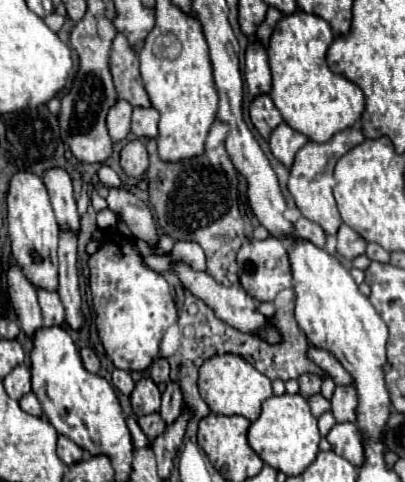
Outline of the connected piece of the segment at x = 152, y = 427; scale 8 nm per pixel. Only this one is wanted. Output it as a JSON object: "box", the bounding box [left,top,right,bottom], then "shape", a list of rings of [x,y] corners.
{"box":[137,414,165,440],"shape":[[[147,414],[147,416],[139,416],[137,418],[137,424],[141,426],[141,430],[145,432],[145,436],[149,438],[149,440],[155,440],[163,430],[165,430],[165,422],[163,422],[163,418],[161,418],[161,414]]]}

